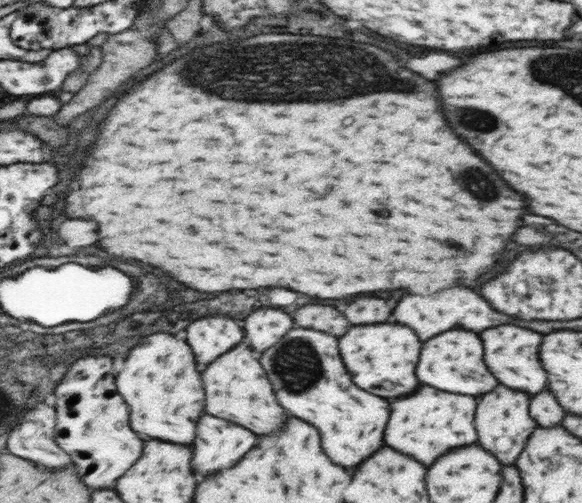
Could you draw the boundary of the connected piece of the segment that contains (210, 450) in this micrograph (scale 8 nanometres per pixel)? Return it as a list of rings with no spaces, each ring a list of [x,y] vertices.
[[[208,414],[200,424],[200,440],[194,444],[196,460],[192,460],[192,468],[202,476],[216,474],[232,468],[254,446],[256,436],[250,430]]]

